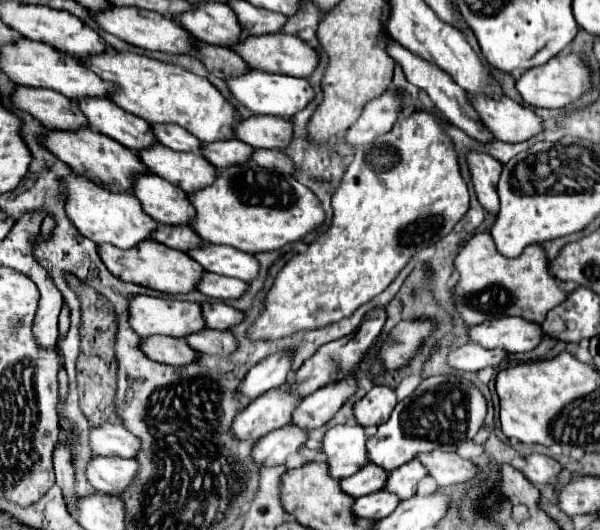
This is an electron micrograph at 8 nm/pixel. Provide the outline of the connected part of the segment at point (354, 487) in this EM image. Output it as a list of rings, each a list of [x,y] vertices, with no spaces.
[[[370,462],[364,466],[364,470],[356,472],[354,476],[344,478],[340,482],[340,486],[346,494],[352,494],[352,498],[360,498],[360,496],[372,494],[376,490],[382,490],[386,478],[388,478],[388,472],[382,466],[372,466],[372,462]]]

